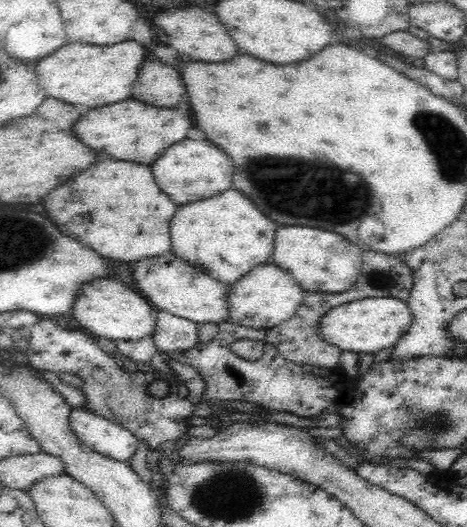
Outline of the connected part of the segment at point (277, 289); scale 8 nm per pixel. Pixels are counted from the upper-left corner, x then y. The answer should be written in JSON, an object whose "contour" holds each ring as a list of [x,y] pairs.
{"contour":[[[272,263],[258,265],[242,275],[234,285],[228,287],[226,306],[232,322],[249,328],[265,329],[281,324],[294,317],[296,309],[302,305],[304,289],[289,273]]]}

